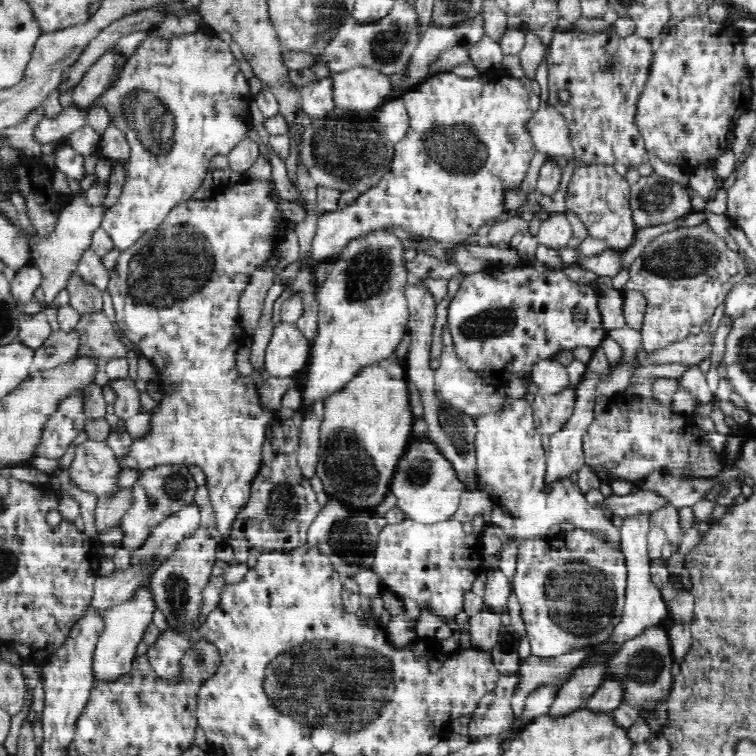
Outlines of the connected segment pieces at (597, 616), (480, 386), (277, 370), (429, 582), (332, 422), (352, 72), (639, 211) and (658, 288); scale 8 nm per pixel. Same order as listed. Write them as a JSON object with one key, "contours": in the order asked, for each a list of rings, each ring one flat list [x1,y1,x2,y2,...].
{"contours":[[[576,528,573,531,561,532,553,537,545,535,544,537,521,540,517,547,517,568,511,580,511,592,514,594,514,599,518,601,518,613,520,613,520,619,524,621,524,628,530,641,530,647,532,647,531,657,540,658,541,660,554,659,564,656,566,653,576,652,576,650,592,648,608,640,614,627,621,619,625,602,627,566,625,565,625,556,622,554,622,551,618,551,616,547,612,547,610,543,600,539,591,530]],[[448,324,442,329,443,348,440,357,440,366,435,372,436,383,434,384,434,397,442,404,453,406,456,410,466,413,468,416,477,417,478,415,494,412,501,408,502,396,504,396,503,388,496,388,490,384,486,384,473,370,470,370,464,364,456,351,452,342,452,335,448,330]],[[283,320,273,324,265,350,266,376,294,376,310,362,311,346,294,323]],[[455,514,440,522,418,522,406,516,401,522,386,523,379,530,377,548,370,569,378,576,382,592,390,592,403,600,414,600,418,608,428,610,430,614,442,618,448,626,454,626,454,620,460,612,464,612,464,596,472,590,474,581,483,577,481,573,484,562,484,534,478,536,464,530,464,522,458,520]],[[381,362,362,366,340,390,334,390,323,401,324,416,321,422,321,441,315,474,321,478,324,491,332,499,372,512,386,496,390,478,396,470,398,458,404,452,413,430,414,416,409,405,406,378,392,378]],[[354,66,341,73,333,75,335,106,342,109,358,110,358,112,376,112,389,100,393,82,388,74,373,66]],[[656,173,640,176,636,184,632,184,629,197,636,231,668,224,691,213,690,194,687,187]],[[704,223,688,229,670,230,650,240,628,269,630,278,624,289,640,290,648,298,648,308,640,329,643,334,643,352,649,357,676,342,682,342,689,335,691,326,703,324,711,318,716,307,727,299,733,286,742,282,742,278,748,274,748,262,746,253,740,249,732,251,724,239]]]}

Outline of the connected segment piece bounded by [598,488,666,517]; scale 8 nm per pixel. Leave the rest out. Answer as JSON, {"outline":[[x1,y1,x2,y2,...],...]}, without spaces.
{"outline":[[637,488,624,496,611,493,609,496,604,497,603,502,598,504,598,507,608,510,610,515,625,517,628,514,636,514,640,510,657,510,665,503,663,498,658,496,656,492]]}

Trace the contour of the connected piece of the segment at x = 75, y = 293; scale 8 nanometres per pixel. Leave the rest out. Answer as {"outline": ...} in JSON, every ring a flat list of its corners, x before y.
{"outline":[[76,268,66,282,70,303,80,314,102,311,103,295,100,288,86,280]]}

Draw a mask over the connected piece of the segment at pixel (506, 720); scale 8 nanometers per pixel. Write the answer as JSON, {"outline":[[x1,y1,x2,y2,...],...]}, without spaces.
{"outline":[[504,698,495,699,481,719,471,719,468,735,471,742,480,737,502,735,508,732,515,720,511,702]]}

